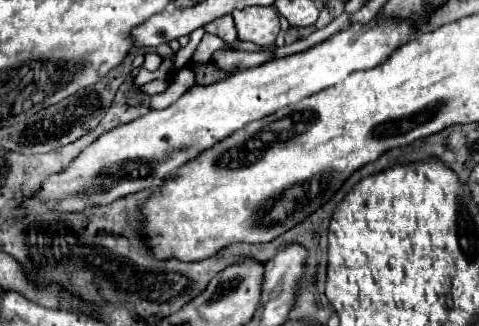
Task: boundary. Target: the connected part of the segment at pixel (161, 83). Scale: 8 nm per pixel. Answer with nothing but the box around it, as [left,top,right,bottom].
[141,79,169,95]

